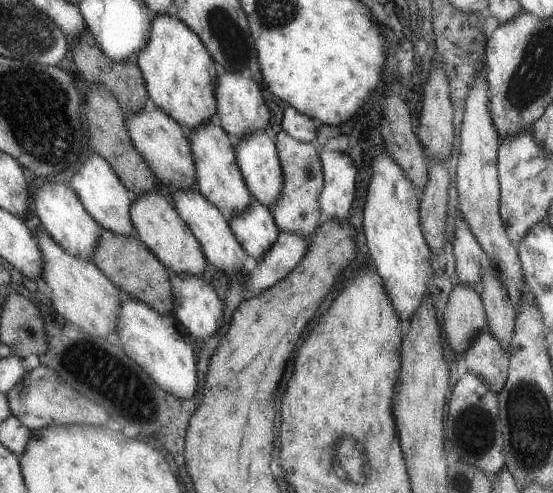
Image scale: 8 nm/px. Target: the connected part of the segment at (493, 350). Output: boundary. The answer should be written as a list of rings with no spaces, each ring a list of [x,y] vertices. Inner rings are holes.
[[[481,331],[462,355],[467,372],[477,375],[497,395],[506,383],[509,353],[489,333]]]

